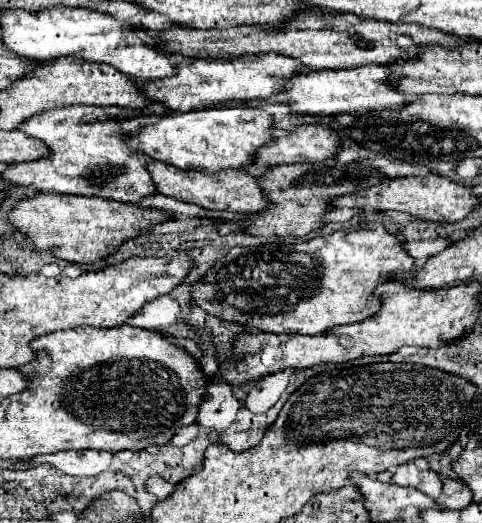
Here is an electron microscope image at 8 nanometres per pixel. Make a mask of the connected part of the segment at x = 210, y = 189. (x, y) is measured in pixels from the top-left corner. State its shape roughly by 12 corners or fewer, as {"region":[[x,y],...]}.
{"region":[[149,162],[157,192],[207,210],[269,208],[241,170],[181,170]]}

